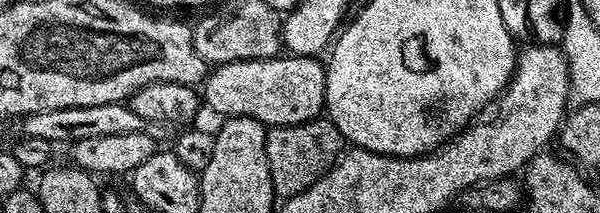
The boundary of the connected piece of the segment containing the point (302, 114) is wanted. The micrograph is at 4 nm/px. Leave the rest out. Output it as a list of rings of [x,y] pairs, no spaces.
[[[276,56],[248,62],[216,65],[201,83],[201,98],[215,114],[249,116],[264,126],[292,126],[312,122],[324,113],[327,72],[315,56]]]

